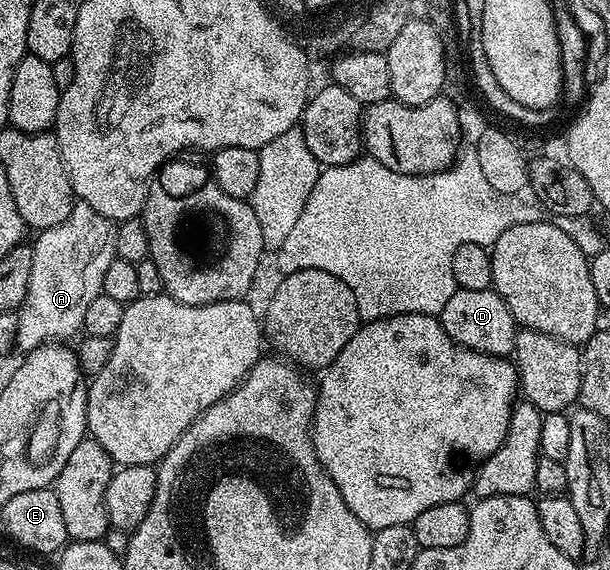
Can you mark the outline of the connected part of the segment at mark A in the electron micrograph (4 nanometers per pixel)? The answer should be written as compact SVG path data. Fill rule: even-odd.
M80 201L74 202L73 209L68 215L66 221L63 221L62 225L53 226L51 229L47 229L40 232L36 237L37 241L32 244L33 255L32 255L32 267L31 267L31 281L28 282L28 293L21 303L21 306L17 310L18 327L16 329L16 346L22 347L22 352L28 353L33 351L43 343L65 341L67 337L73 336L77 331L78 333L83 329L83 316L87 313L87 306L95 299L97 295L101 294L103 285L103 276L107 271L107 267L111 261L116 258L115 249L115 237L117 236L116 222L107 217L103 217L97 210L93 209L86 203Z

